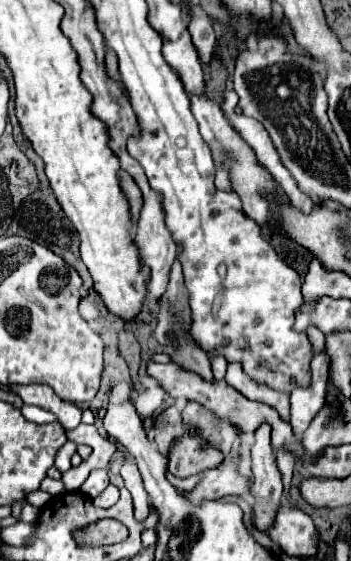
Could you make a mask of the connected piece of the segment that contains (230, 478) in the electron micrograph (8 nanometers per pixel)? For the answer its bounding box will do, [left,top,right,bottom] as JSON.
[183,441,249,505]

